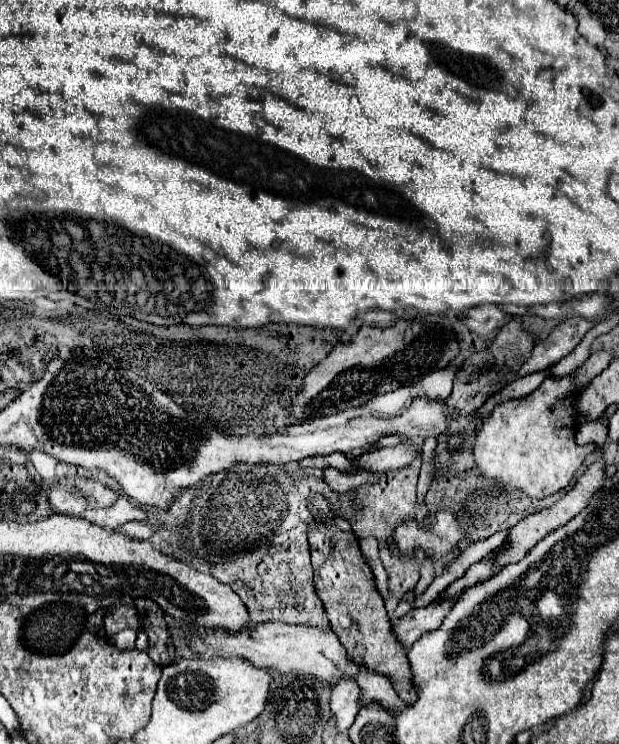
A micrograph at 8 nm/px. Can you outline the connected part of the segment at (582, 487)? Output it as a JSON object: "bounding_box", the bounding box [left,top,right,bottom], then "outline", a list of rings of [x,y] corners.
{"bounding_box":[497,460,603,572],"outline":[[[597,460],[597,462],[593,462],[593,464],[585,470],[583,476],[577,478],[577,484],[575,484],[557,504],[553,504],[553,506],[547,508],[547,510],[541,510],[541,512],[537,512],[537,514],[531,514],[531,516],[523,518],[517,526],[513,526],[513,528],[509,530],[509,538],[507,538],[507,540],[511,542],[511,546],[501,554],[501,560],[497,560],[497,572],[499,572],[503,566],[507,566],[507,564],[519,562],[543,536],[547,536],[549,532],[553,532],[553,530],[559,528],[561,524],[567,524],[573,516],[577,516],[577,512],[581,512],[581,508],[585,508],[585,504],[591,500],[593,492],[597,492],[597,490],[601,488],[601,484],[603,484],[603,462]]]}

